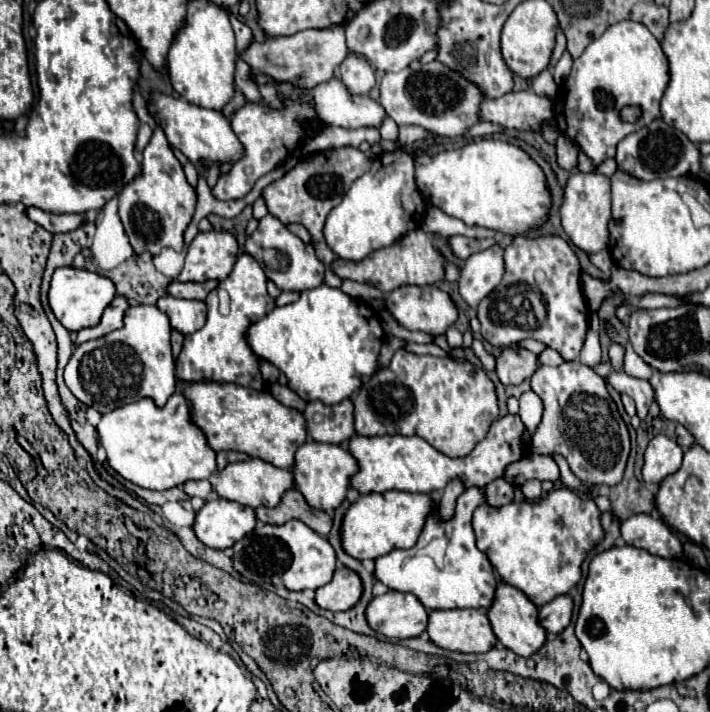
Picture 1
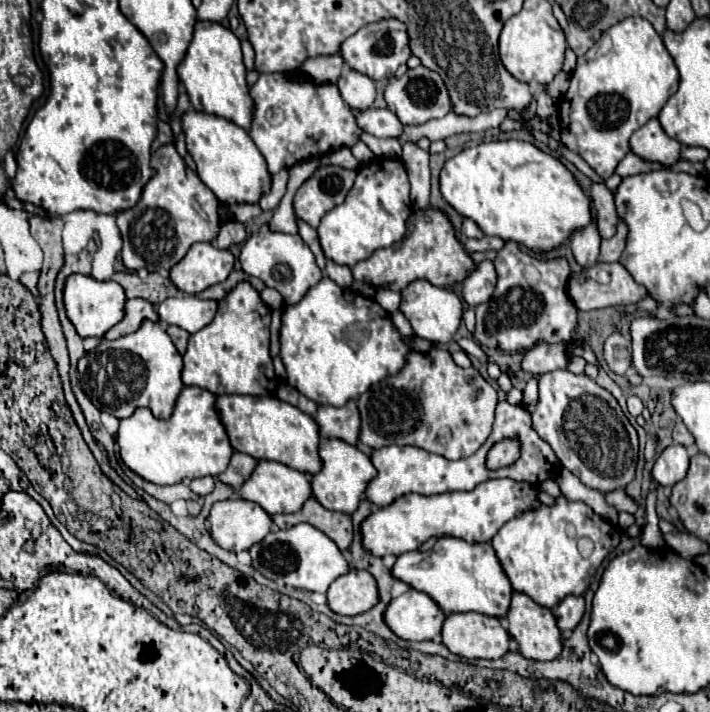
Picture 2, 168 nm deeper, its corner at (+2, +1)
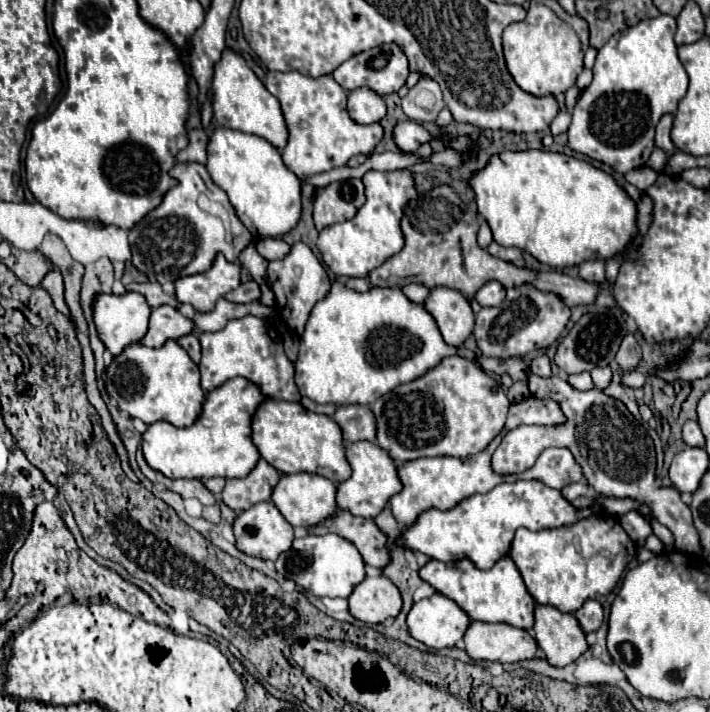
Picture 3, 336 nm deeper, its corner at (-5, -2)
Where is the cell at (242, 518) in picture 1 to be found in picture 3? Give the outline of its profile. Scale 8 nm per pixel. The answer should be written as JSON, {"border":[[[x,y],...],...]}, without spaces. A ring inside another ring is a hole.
{"border":[[[271,501],[255,503],[241,511],[233,521],[233,533],[241,553],[269,561],[277,559],[281,551],[287,551],[293,541],[293,527]]]}

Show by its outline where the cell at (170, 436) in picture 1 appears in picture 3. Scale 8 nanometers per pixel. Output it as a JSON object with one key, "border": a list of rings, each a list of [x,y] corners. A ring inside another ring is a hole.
{"border":[[[241,377],[225,381],[205,395],[201,413],[195,425],[179,429],[167,421],[155,421],[147,425],[141,437],[141,451],[151,469],[163,473],[169,479],[211,479],[211,477],[245,477],[259,461],[257,449],[251,441],[249,419],[261,403],[263,395],[257,387]]]}

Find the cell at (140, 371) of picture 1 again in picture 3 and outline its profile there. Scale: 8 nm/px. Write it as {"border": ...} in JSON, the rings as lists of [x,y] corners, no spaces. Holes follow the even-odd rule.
{"border":[[[173,339],[165,341],[161,347],[151,349],[139,343],[129,345],[123,353],[113,357],[113,363],[105,369],[105,389],[111,399],[117,401],[119,409],[129,413],[135,419],[141,419],[143,423],[155,423],[155,421],[167,421],[175,427],[189,427],[193,425],[193,419],[197,419],[201,403],[205,399],[205,391],[199,385],[199,369],[189,359],[187,351]]]}

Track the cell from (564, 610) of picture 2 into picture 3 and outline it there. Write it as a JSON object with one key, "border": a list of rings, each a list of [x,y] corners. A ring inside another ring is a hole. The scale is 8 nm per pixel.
{"border":[[[589,599],[589,601],[585,601],[583,607],[577,609],[573,615],[577,617],[579,627],[581,627],[585,633],[597,631],[599,625],[601,625],[601,621],[603,621],[603,607],[601,607],[597,601],[591,601],[591,599]]]}

